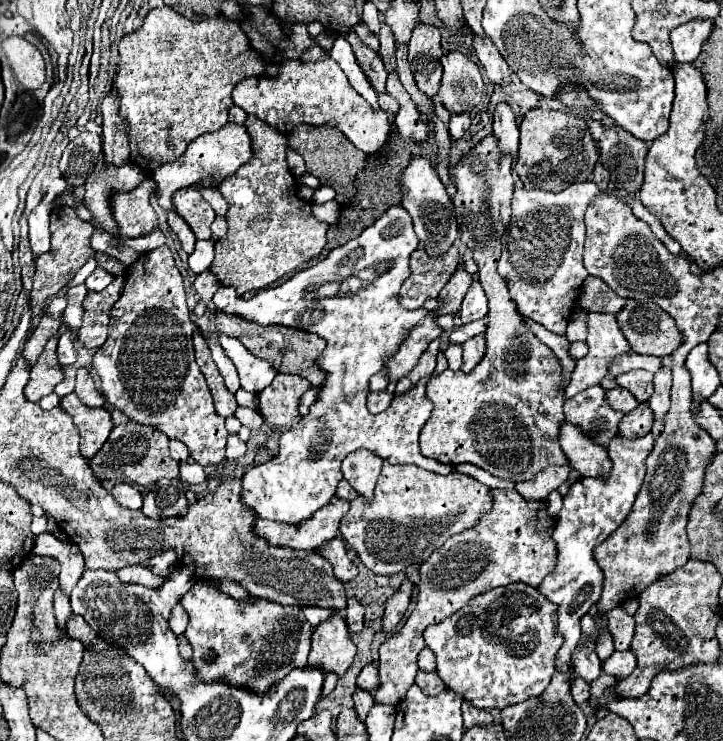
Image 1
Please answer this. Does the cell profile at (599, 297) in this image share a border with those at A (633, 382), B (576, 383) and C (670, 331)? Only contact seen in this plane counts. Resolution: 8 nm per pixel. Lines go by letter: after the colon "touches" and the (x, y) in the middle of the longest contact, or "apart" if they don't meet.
A: apart
B: touches (601, 312)
C: touches (622, 307)

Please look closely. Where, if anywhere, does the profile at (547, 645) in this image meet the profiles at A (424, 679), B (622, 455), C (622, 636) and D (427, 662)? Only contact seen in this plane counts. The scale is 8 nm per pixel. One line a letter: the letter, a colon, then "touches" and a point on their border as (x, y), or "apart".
A: touches (441, 679)
B: touches (556, 624)
C: apart
D: touches (434, 657)

